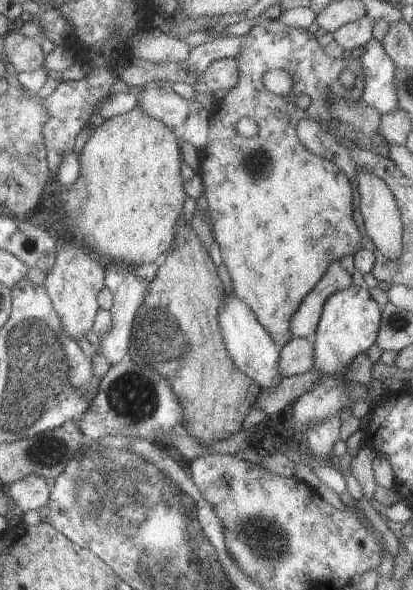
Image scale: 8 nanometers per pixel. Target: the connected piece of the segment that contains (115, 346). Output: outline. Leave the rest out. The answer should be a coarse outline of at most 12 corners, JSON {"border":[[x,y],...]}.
{"border":[[108,261],[113,327],[96,351],[110,367],[130,356],[133,326],[151,283]]}

